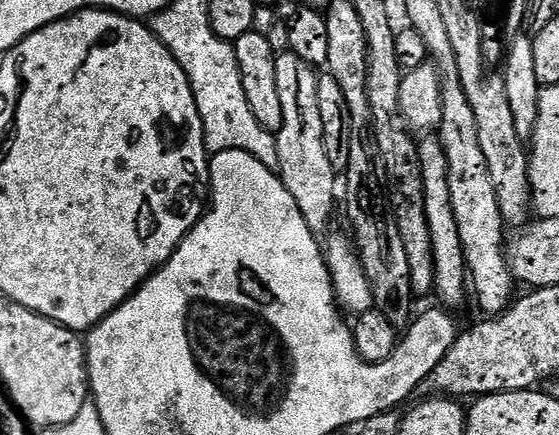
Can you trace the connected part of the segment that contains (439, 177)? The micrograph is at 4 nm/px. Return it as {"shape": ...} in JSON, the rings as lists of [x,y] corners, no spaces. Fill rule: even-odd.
{"shape":[[[424,136],[424,139],[419,139],[418,142],[418,157],[420,159],[420,167],[422,168],[422,180],[424,181],[424,207],[426,208],[426,224],[428,225],[428,231],[430,232],[430,244],[432,245],[432,263],[434,264],[434,276],[436,277],[436,285],[434,287],[435,297],[440,297],[445,307],[453,308],[452,306],[460,306],[464,302],[464,290],[466,294],[466,287],[469,285],[470,279],[468,276],[468,266],[464,262],[464,249],[462,248],[462,240],[458,236],[458,224],[454,220],[454,212],[452,211],[452,205],[450,204],[450,184],[448,183],[448,169],[446,168],[446,152],[442,148],[439,137],[436,136]]]}

